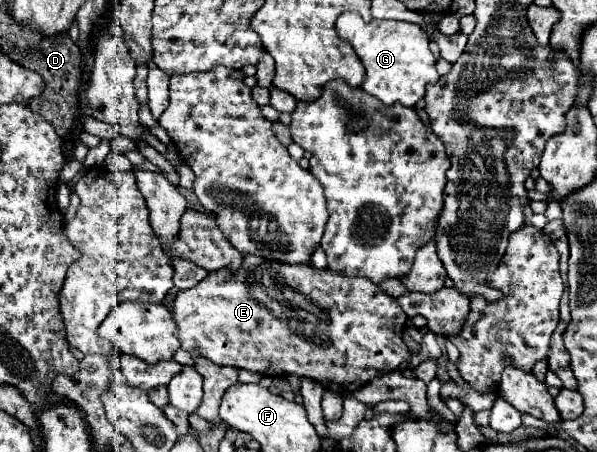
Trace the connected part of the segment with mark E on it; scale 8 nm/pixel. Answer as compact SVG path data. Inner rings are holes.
M245 254L237 272L209 272L201 286L179 292L173 302L173 318L177 324L177 338L187 352L197 350L215 364L247 368L263 376L309 376L339 394L351 394L371 382L377 372L391 372L403 362L409 364L409 368L415 368L423 360L436 360L441 356L437 336L431 331L426 333L421 351L409 354L409 348L403 342L407 314L393 296L385 294L379 286L373 286L367 278L349 278L329 268L317 270L311 262L283 264L255 254Z

